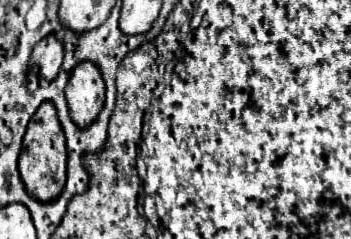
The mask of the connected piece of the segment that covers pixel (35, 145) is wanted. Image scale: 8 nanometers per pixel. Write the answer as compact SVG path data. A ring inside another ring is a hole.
M50 102L42 104L34 114L34 124L28 126L28 134L24 136L24 146L18 158L18 172L24 182L26 192L40 200L50 202L60 196L66 184L66 138L62 126L58 124L56 110Z

